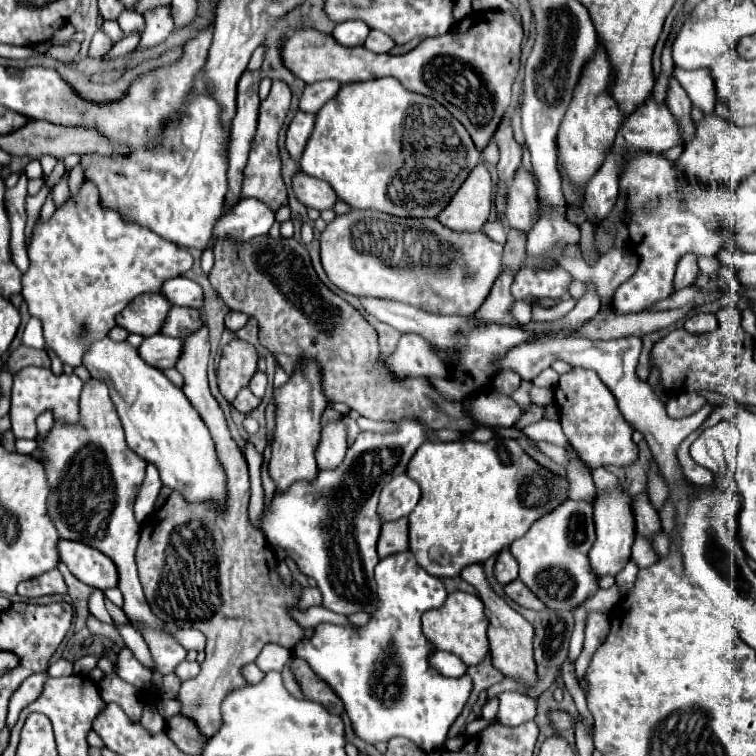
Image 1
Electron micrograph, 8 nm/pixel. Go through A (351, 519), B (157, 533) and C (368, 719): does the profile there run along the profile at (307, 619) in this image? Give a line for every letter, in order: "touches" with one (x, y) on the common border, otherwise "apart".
A: touches (333, 611)
B: touches (295, 619)
C: touches (333, 624)

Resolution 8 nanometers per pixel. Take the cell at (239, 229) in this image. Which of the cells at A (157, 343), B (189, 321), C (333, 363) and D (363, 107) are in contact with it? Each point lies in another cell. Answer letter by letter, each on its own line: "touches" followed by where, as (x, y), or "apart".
A: apart
B: apart
C: touches (239, 241)
D: apart

